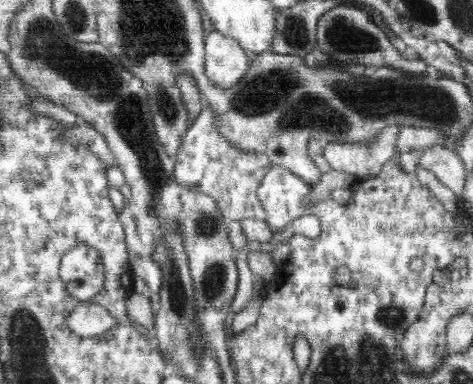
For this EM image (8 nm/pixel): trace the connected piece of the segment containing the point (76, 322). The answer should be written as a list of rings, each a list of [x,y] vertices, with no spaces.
[[[82,302],[67,316],[68,328],[82,338],[98,336],[114,328],[118,321],[102,306]]]

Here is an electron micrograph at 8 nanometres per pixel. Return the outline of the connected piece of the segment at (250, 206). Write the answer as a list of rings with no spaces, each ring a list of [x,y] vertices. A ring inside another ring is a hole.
[[[204,107],[191,122],[176,156],[176,182],[182,188],[193,188],[195,192],[209,196],[227,222],[246,218],[265,221],[264,208],[255,190],[274,165],[262,153],[246,152],[232,146],[224,135],[220,135],[216,124],[214,109],[210,107]]]

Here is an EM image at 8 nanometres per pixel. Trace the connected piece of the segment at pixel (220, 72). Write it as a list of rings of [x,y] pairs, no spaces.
[[[218,31],[205,36],[205,75],[219,87],[227,89],[247,78],[251,54],[232,37]]]

